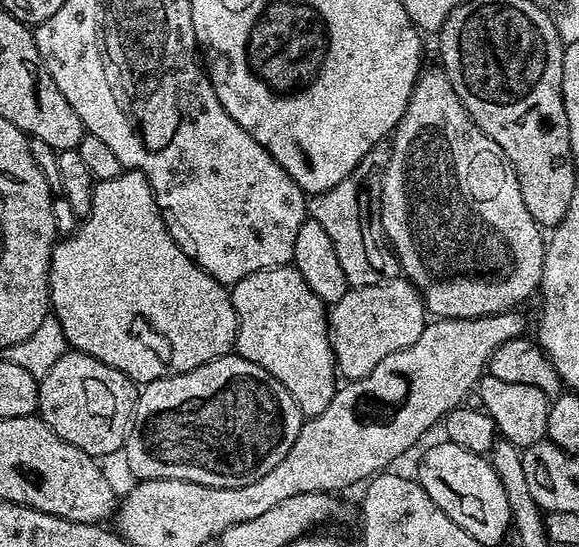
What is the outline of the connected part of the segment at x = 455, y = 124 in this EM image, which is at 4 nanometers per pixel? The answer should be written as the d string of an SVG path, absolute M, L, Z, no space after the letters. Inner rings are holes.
M435 67L436 69L425 68L421 72L420 78L414 83L414 91L408 100L406 111L402 115L402 119L395 127L394 132L390 137L390 152L388 154L388 168L382 174L382 180L378 185L378 193L380 189L380 217L378 213L378 225L384 228L384 233L388 236L388 241L392 244L392 249L396 252L395 260L398 262L398 269L401 274L409 281L412 286L420 292L420 298L424 301L425 310L433 318L439 319L442 317L453 317L454 319L470 319L471 317L489 317L495 313L507 313L520 307L520 304L527 299L528 296L535 294L540 288L540 280L542 279L542 263L544 262L544 246L546 244L546 237L543 233L541 226L537 225L536 221L530 215L530 211L526 211L526 203L522 200L522 187L518 183L518 175L514 171L514 167L510 163L510 159L506 159L506 155L502 151L502 147L498 147L498 143L494 143L494 139L490 139L482 132L479 127L474 123L474 119L468 114L467 107L462 103L462 99L458 99L458 91L454 91L454 83L450 83L450 79L444 74L443 68Z

